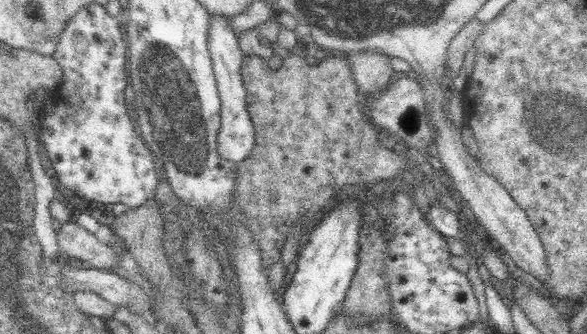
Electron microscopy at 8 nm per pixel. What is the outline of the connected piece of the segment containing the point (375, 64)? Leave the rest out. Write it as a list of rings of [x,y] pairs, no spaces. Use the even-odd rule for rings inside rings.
[[[376,49],[345,56],[361,99],[383,92],[391,83],[390,76],[394,70],[388,57]]]

